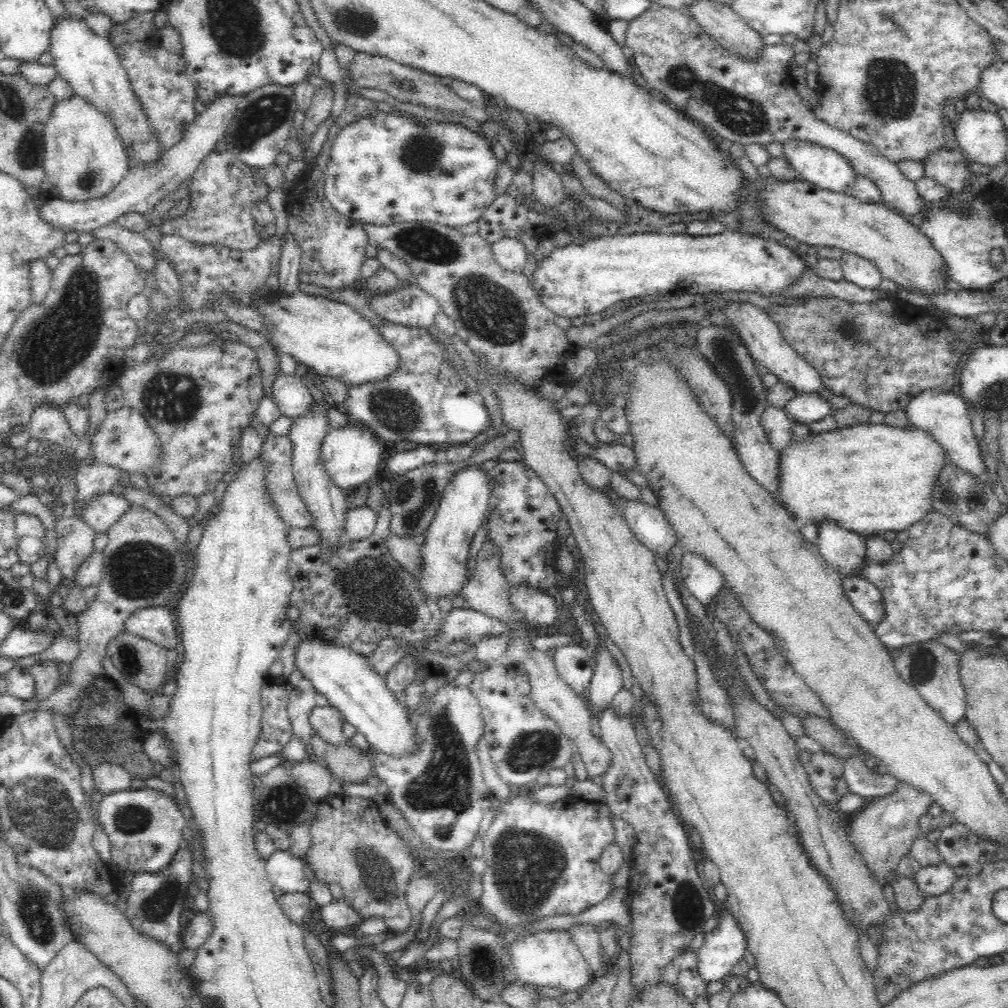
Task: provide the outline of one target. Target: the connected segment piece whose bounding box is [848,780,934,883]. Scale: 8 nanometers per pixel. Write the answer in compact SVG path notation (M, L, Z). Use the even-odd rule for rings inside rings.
M895 780L894 782L897 788L891 794L874 800L856 814L848 832L852 845L862 855L864 863L880 883L901 867L900 862L908 855L914 839L924 836L920 829L920 820L928 816L930 806L934 803L934 799L928 793L904 781Z

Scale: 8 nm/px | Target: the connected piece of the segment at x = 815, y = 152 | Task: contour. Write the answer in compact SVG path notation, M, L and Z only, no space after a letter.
M798 139L783 142L783 155L789 160L800 180L818 188L846 194L857 172L839 152Z

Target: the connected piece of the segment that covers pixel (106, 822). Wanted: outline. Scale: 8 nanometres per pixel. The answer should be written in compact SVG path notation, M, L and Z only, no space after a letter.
M147 787L104 795L97 814L101 828L112 846L111 861L122 871L134 873L158 872L167 866L172 856L181 848L180 840L187 825L172 798Z

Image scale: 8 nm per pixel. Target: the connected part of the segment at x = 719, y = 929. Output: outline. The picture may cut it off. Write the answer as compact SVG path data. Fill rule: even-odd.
M719 908L718 913L718 925L704 936L703 945L696 952L700 976L707 983L722 980L747 951L747 940L736 918L724 908Z

